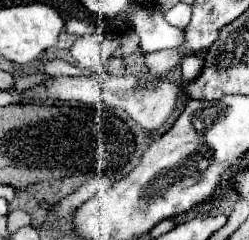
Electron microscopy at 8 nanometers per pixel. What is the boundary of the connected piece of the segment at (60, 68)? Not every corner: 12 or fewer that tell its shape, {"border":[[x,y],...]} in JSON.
{"border":[[62,60],[48,62],[44,72],[50,76],[78,76],[86,70]]}

